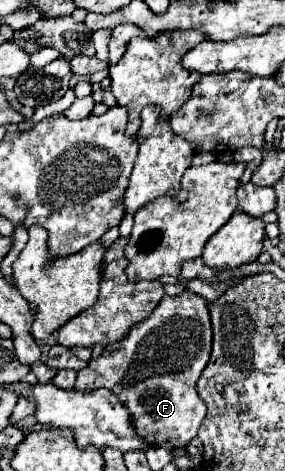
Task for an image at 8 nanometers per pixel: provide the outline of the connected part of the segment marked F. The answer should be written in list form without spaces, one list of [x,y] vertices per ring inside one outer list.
[[[190,291],[174,297],[164,295],[150,317],[132,325],[120,341],[108,343],[98,359],[90,359],[88,367],[78,371],[74,389],[110,389],[130,411],[136,435],[150,447],[172,451],[196,437],[206,415],[206,405],[196,393],[196,381],[208,363],[210,349],[212,329],[206,299]]]

